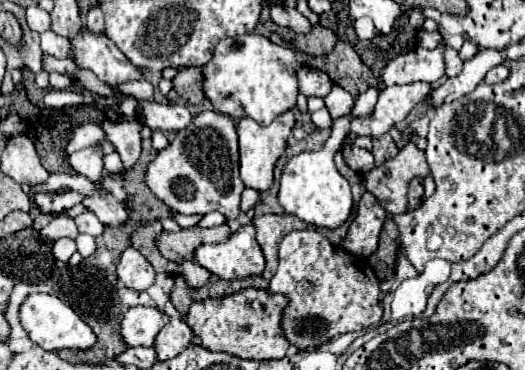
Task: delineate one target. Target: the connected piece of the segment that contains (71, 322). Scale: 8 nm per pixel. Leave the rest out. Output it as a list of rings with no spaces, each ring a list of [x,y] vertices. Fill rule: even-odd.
[[[32,294],[20,308],[20,322],[24,330],[28,332],[30,340],[36,342],[46,352],[58,352],[58,350],[88,350],[96,344],[96,334],[92,328],[60,298],[52,294]]]

